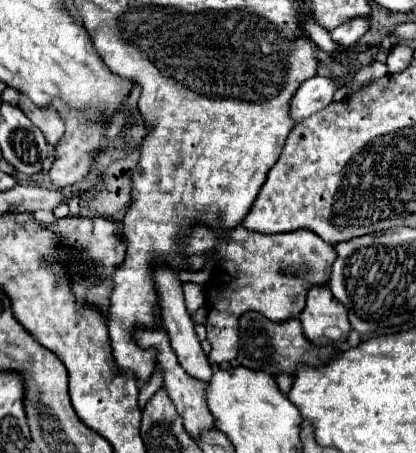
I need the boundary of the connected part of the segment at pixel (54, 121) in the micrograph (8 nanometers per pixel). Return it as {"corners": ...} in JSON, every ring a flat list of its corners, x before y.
{"corners":[[19,93,19,107,25,111,25,115,31,119,33,125,37,125,43,135,47,137,49,145,55,145,55,141,59,141,59,137,65,131,63,121,59,119,55,109,45,109,45,107,37,107,29,97,25,97,23,93]]}

